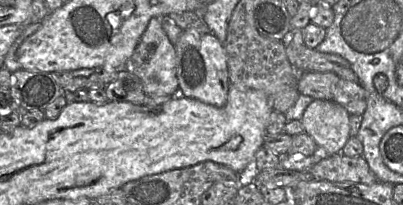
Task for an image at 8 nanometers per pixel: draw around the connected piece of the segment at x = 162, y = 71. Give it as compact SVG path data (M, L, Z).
M159 17L150 19L142 34L134 53L125 63L124 69L136 75L142 82L143 90L147 95L178 96L179 84L176 76L176 50L163 30L162 20Z

